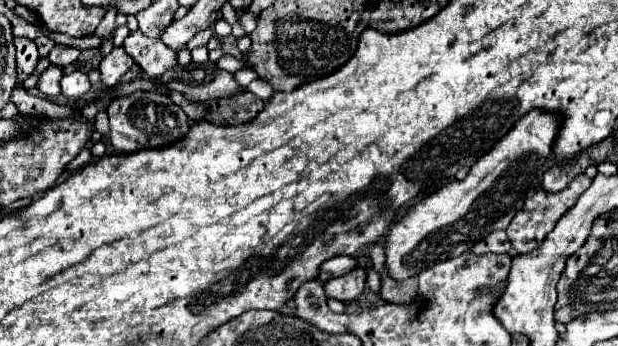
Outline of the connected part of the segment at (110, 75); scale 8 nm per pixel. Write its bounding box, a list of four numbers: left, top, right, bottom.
[100,46,132,86]

